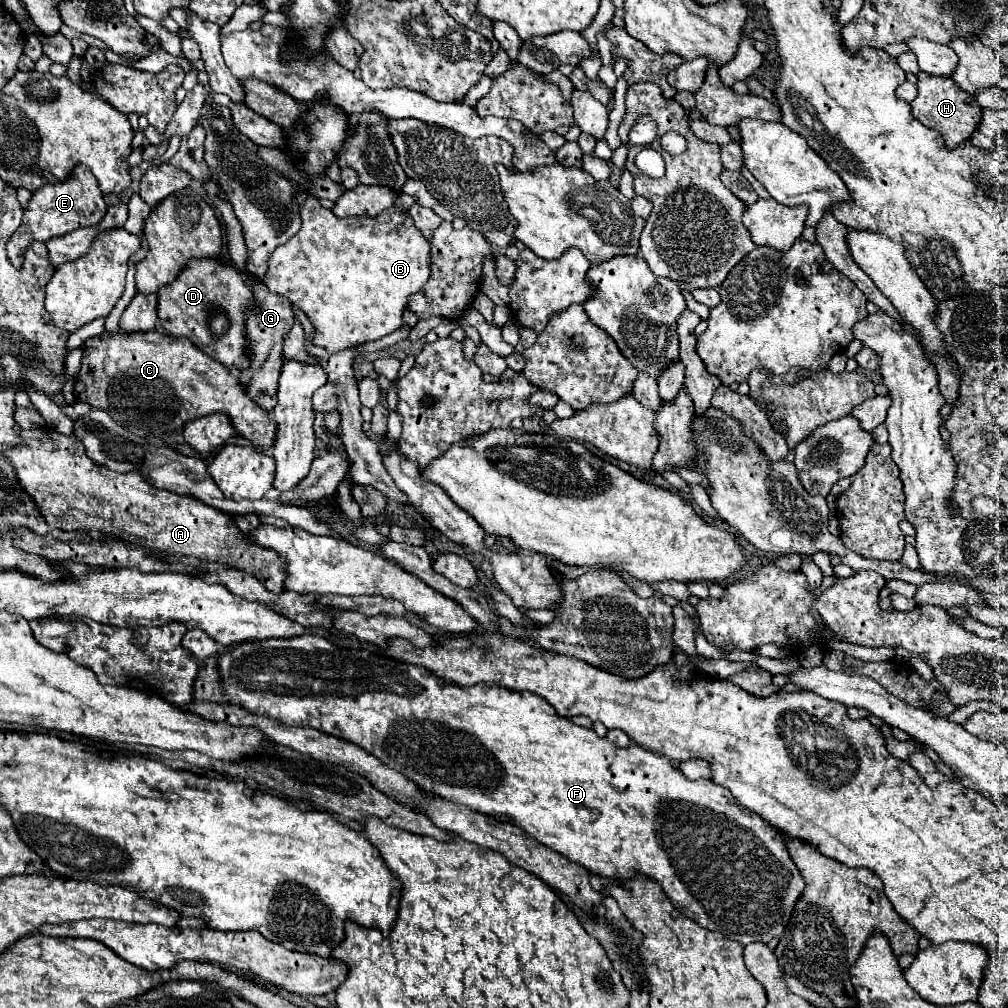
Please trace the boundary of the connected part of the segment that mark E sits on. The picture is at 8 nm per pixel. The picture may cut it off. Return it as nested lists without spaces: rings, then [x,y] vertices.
[[[78,165],[74,169],[74,173],[70,173],[70,177],[64,179],[64,183],[42,185],[38,191],[32,193],[32,199],[28,201],[28,205],[24,209],[20,229],[16,229],[16,233],[10,237],[10,241],[6,245],[10,263],[16,267],[22,265],[26,241],[30,241],[30,239],[48,241],[50,237],[56,237],[56,235],[66,235],[66,233],[72,233],[82,227],[98,225],[102,221],[106,209],[108,207],[102,199],[102,191],[98,187],[98,181],[86,165]]]

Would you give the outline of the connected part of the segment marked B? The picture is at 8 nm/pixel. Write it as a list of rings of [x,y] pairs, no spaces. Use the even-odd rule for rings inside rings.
[[[308,197],[300,211],[300,219],[300,231],[272,253],[264,283],[270,291],[288,297],[300,311],[308,315],[314,325],[312,345],[320,345],[330,353],[336,353],[340,349],[374,341],[400,329],[404,325],[402,311],[406,309],[408,297],[420,291],[430,275],[430,243],[420,229],[416,229],[410,211],[402,207],[390,207],[378,217],[342,219],[330,209],[322,207],[316,197]]]

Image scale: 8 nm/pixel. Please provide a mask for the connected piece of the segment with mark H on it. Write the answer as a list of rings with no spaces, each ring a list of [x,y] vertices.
[[[920,71],[916,85],[918,85],[918,97],[910,103],[912,115],[918,121],[922,121],[926,127],[936,129],[944,137],[950,149],[958,147],[964,139],[968,139],[976,131],[982,107],[976,103],[976,99],[970,93],[964,93],[952,81],[952,77],[936,77],[936,75],[928,75]]]

